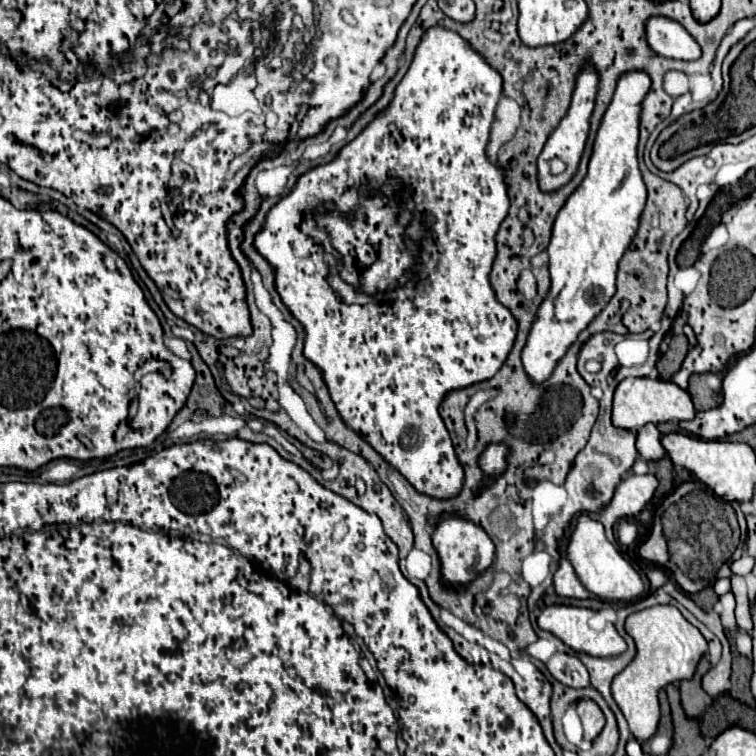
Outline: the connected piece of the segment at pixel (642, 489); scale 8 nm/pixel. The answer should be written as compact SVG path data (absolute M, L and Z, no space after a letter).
M646 473L646 475L628 475L616 487L612 501L604 509L592 513L592 517L598 519L604 525L606 535L612 543L616 543L614 533L612 533L614 523L620 517L638 515L644 509L644 505L652 499L656 487L658 487L658 481L650 473Z

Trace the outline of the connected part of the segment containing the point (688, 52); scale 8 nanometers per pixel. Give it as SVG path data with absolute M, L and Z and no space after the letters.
M650 17L644 25L644 37L652 53L670 59L692 61L700 57L700 47L692 35L668 17Z

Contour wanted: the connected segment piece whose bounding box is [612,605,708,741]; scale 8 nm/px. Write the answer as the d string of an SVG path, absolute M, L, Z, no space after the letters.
M654 605L632 613L626 617L624 629L634 639L636 657L612 679L612 697L624 713L632 735L638 741L646 741L656 733L660 719L658 691L672 681L692 679L696 665L706 653L708 645L700 631L690 625L674 605Z

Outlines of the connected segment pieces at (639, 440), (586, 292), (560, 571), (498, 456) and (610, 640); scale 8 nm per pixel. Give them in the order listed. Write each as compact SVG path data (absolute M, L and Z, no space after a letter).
M648 423L636 431L636 449L644 459L660 459L664 457L664 447L660 443L660 433L654 423Z
M634 69L626 71L618 77L614 97L602 117L602 123L596 133L594 141L594 151L588 163L588 173L580 187L568 197L564 207L558 211L554 227L552 227L552 237L548 245L548 255L550 255L550 279L552 287L548 291L548 297L540 305L538 317L530 329L528 341L522 349L522 363L526 373L530 375L532 381L540 383L548 379L560 357L566 353L566 349L576 341L578 333L586 329L586 325L606 307L610 297L616 291L616 269L630 247L638 225L640 225L640 215L646 203L646 187L638 169L638 159L636 159L636 145L638 145L638 127L640 127L640 111L642 111L642 101L650 91L650 77L644 69Z
M562 557L558 563L558 569L554 573L554 589L560 597L576 597L576 599L594 599L590 591L582 587L576 573L572 571L572 565Z
M488 445L486 451L480 457L480 467L484 473L488 475L498 475L504 471L506 467L506 457L508 455L508 447L504 445Z
M552 605L546 607L540 615L538 615L538 627L544 631L550 631L552 635L556 635L560 641L564 641L564 645L568 645L574 651L582 651L588 653L592 657L612 657L612 655L620 655L626 649L624 639L618 635L618 631L614 629L612 623L606 623L606 627L602 631L594 631L588 621L594 615L592 609L584 609L584 607L570 607L570 605Z

